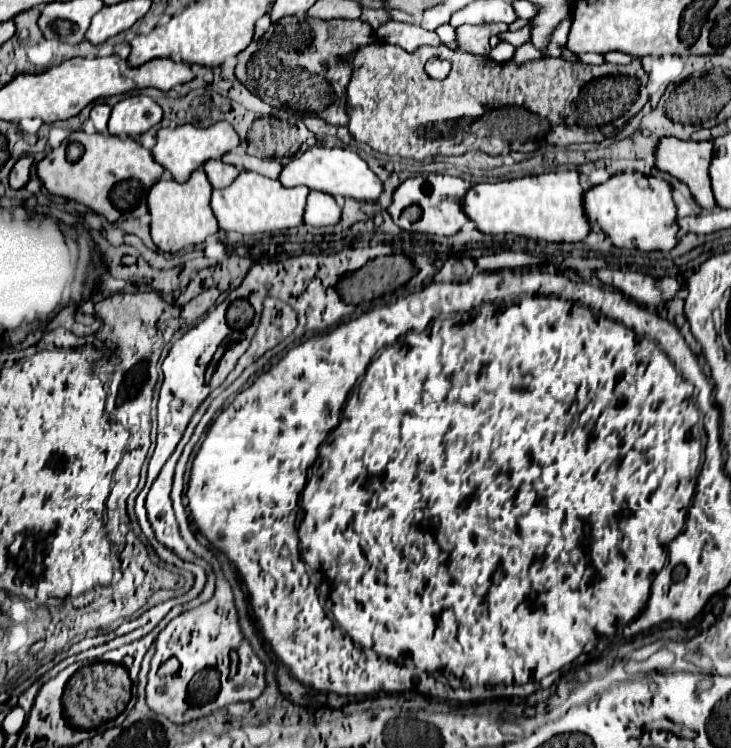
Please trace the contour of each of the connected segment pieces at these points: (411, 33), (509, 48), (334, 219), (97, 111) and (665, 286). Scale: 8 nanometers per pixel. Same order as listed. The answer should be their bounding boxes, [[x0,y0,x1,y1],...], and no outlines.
[[374,20,441,52],[490,42,514,62],[304,192,342,226],[90,104,110,134],[660,280,680,302]]

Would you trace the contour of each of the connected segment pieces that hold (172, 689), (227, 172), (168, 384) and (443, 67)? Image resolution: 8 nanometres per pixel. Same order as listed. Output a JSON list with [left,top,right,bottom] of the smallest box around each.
[[146,390,266,724],[204,160,240,188],[148,310,222,472],[425,60,451,79]]

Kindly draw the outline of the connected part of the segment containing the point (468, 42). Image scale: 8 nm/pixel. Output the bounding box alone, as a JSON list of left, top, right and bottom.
[456,24,504,56]

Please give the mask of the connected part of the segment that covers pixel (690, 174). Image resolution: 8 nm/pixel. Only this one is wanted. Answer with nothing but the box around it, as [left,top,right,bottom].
[656,138,714,208]

